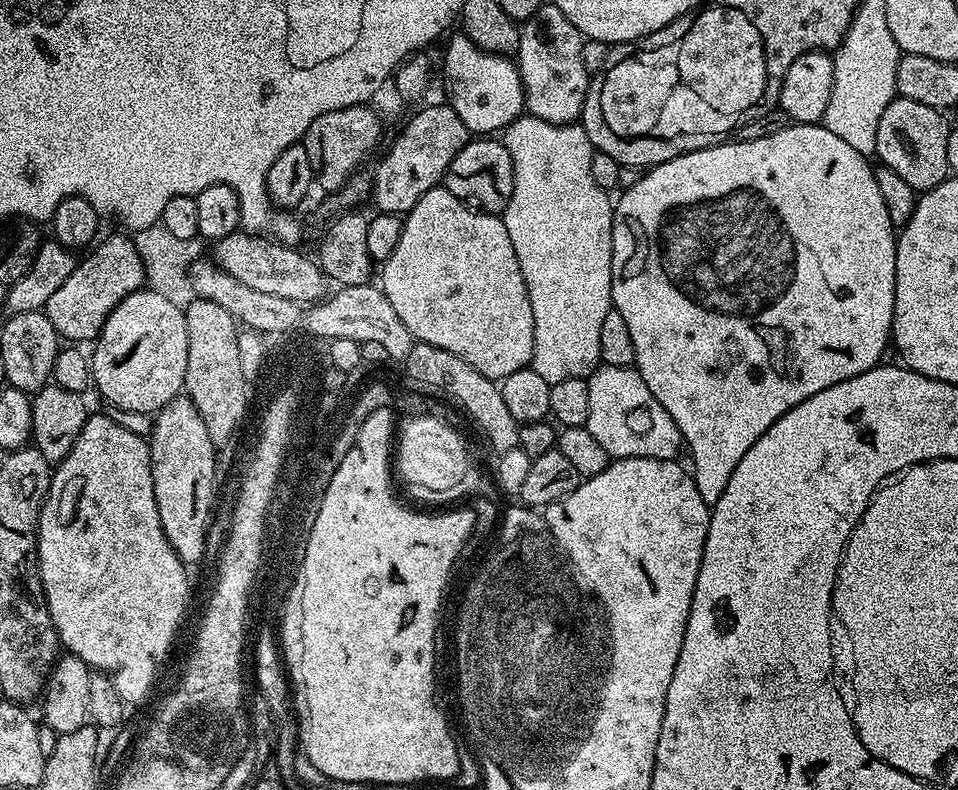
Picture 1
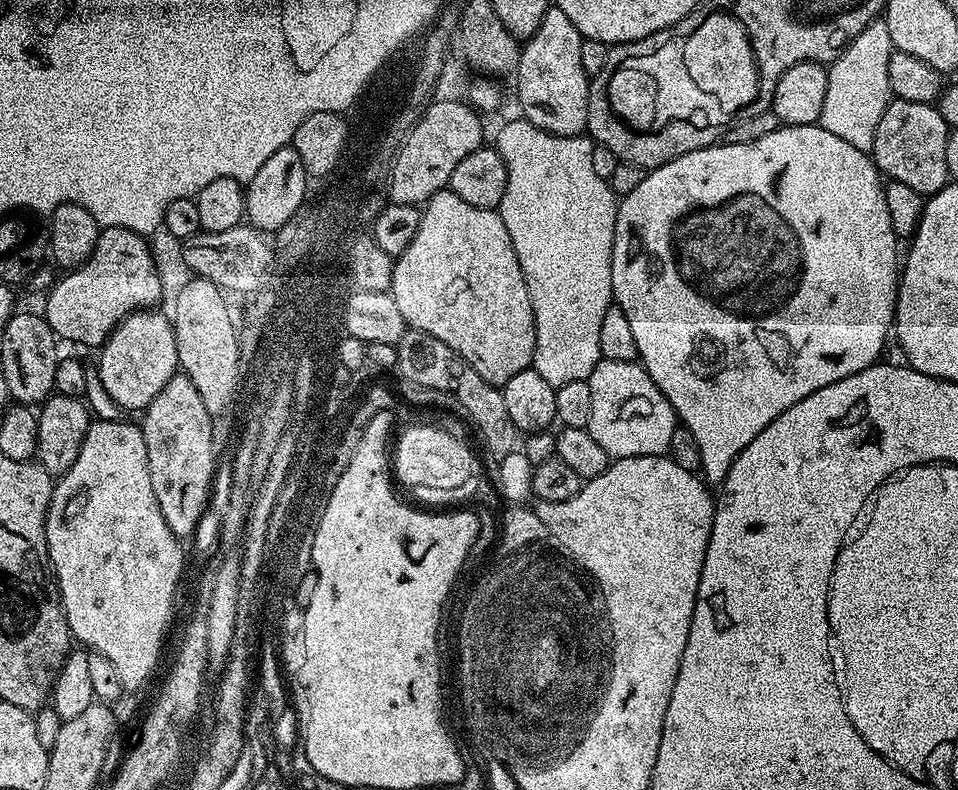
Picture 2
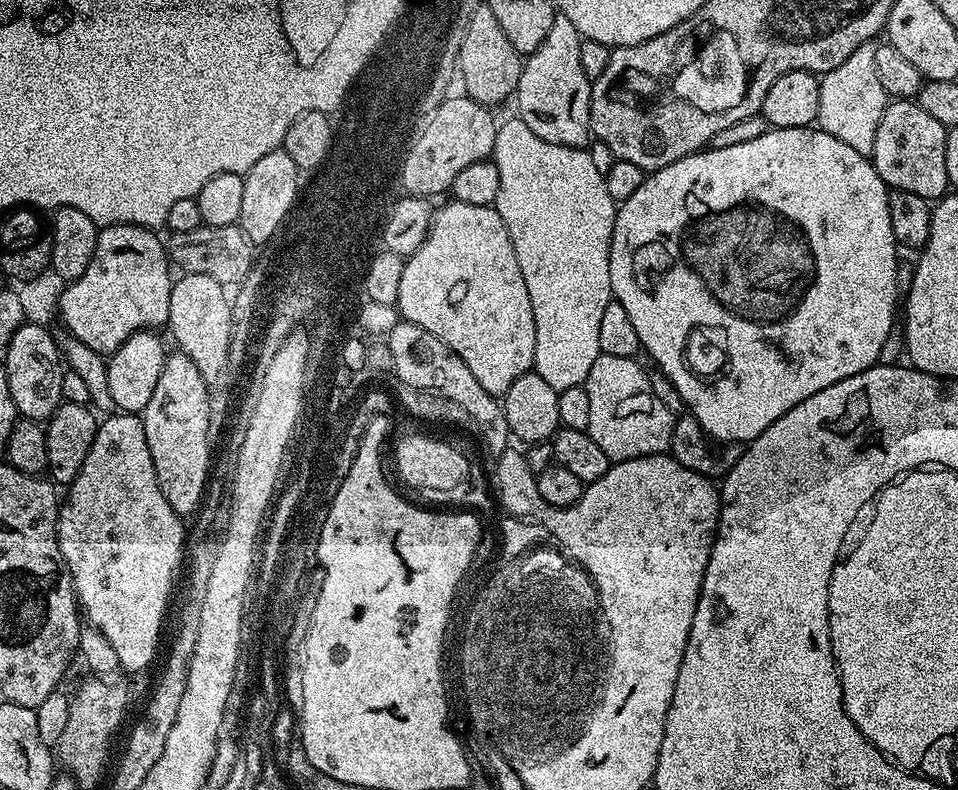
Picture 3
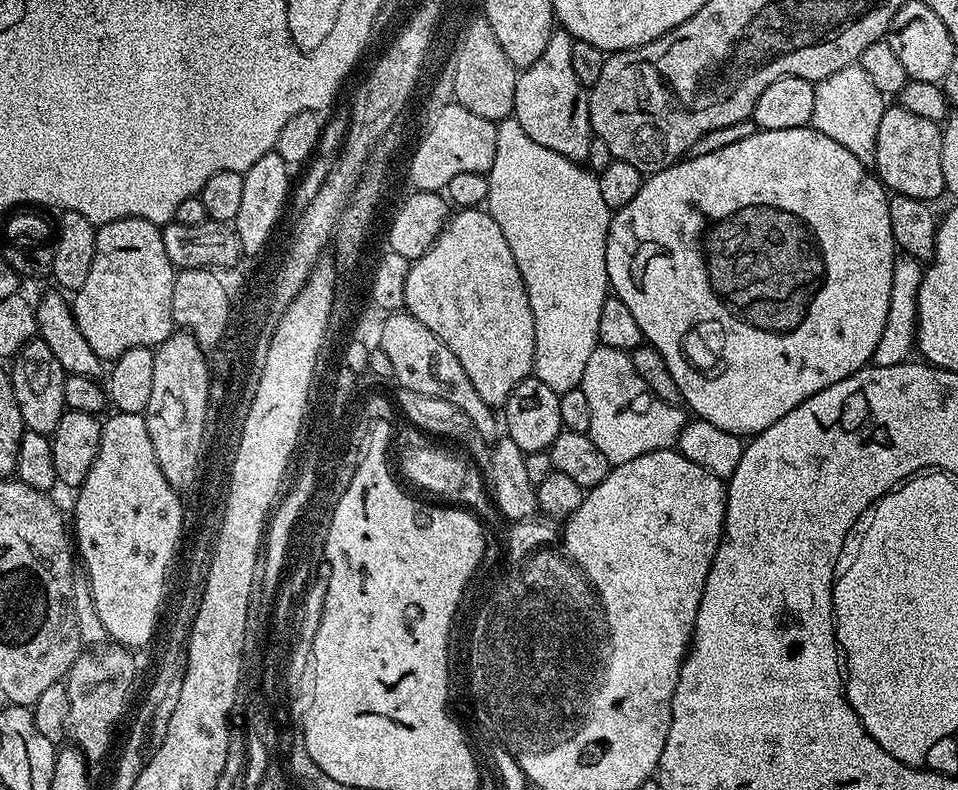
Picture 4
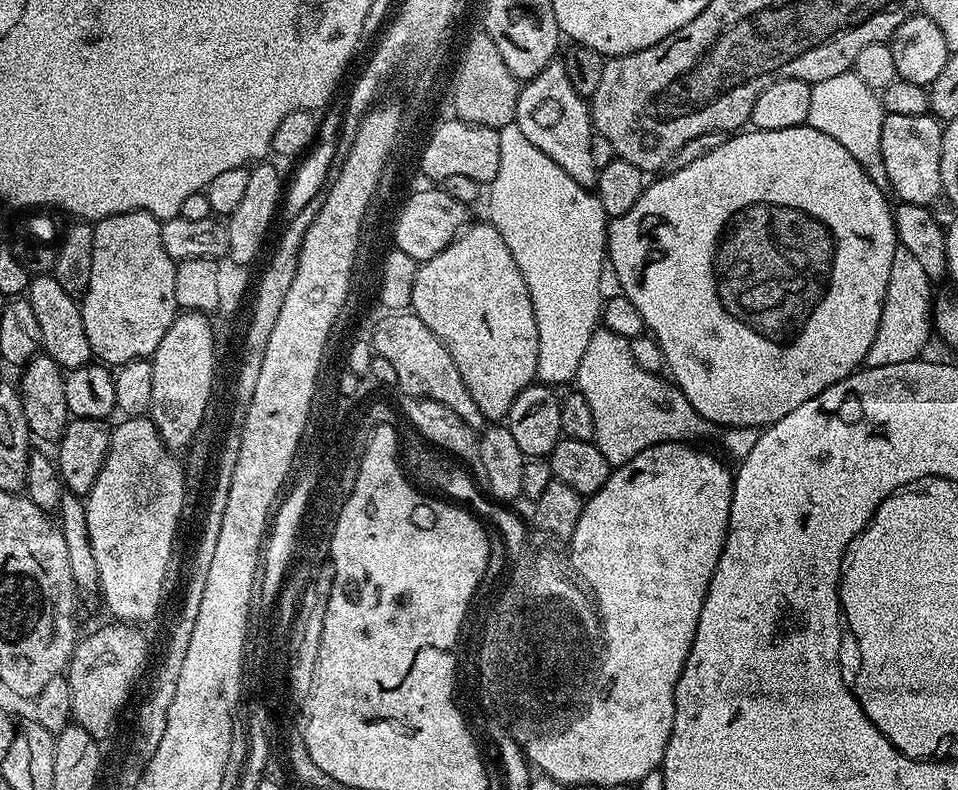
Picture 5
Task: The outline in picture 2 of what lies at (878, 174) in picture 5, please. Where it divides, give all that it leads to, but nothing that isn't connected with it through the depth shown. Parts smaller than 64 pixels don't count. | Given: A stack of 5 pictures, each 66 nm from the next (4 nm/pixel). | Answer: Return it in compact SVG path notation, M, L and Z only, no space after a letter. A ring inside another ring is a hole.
M882 18L870 22L862 34L853 38L840 56L828 68L826 82L826 102L822 102L819 125L842 142L850 142L854 150L871 153L874 134L878 134L878 122L893 99L890 90L890 54L894 51L888 33L888 23Z

